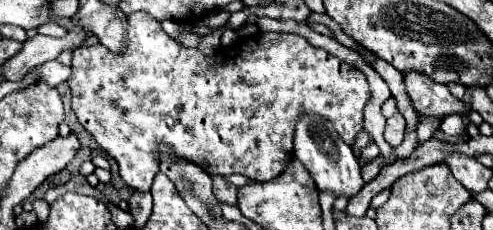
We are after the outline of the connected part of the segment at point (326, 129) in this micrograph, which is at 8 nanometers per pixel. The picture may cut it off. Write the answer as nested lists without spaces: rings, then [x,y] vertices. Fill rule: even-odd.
[[[306,115],[300,117],[300,121],[296,123],[296,133],[294,133],[294,155],[306,165],[306,169],[310,171],[310,175],[320,191],[328,191],[336,197],[350,199],[364,185],[358,159],[354,159],[352,149],[340,139],[340,135],[334,131],[332,123],[324,117],[306,117]]]

